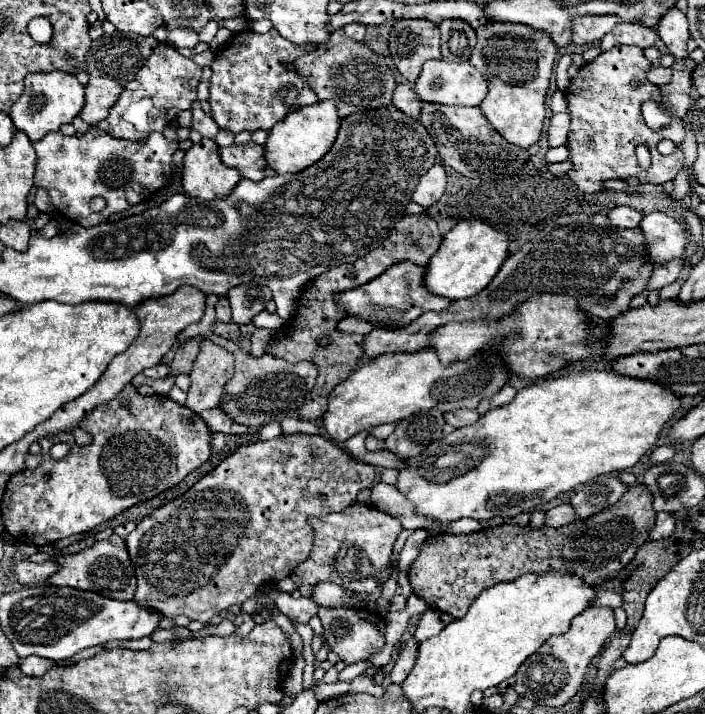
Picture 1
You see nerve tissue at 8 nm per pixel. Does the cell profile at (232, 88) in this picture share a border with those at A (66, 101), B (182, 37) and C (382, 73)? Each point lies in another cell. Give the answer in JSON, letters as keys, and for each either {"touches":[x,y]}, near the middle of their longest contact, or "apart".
{"A":"apart","B":"apart","C":{"touches":[301,76]}}

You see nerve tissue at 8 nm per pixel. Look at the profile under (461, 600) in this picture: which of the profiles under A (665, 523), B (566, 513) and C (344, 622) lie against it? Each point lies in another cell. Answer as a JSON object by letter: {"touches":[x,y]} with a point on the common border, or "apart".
{"A":{"touches":[653,525]},"B":{"touches":[560,526]},"C":"apart"}

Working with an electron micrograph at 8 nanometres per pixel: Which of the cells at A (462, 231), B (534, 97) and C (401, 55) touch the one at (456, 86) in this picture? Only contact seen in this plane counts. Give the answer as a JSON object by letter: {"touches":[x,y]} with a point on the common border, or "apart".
{"A":"apart","B":{"touches":[483,77]},"C":{"touches":[423,64]}}

